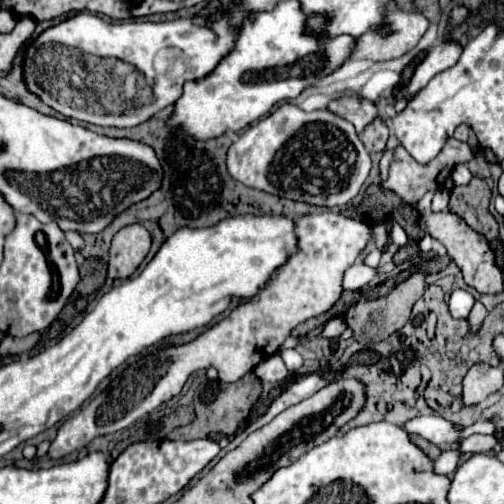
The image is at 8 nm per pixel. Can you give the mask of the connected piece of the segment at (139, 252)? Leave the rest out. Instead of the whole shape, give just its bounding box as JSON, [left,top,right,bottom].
[109,224,151,278]

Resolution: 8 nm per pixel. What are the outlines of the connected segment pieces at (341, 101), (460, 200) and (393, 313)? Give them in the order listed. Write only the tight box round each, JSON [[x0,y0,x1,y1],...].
[[327,96,377,132],[449,176,497,240],[353,272,427,344]]

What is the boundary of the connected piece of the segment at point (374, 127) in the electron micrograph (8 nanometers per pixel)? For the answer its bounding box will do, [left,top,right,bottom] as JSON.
[361,116,389,152]

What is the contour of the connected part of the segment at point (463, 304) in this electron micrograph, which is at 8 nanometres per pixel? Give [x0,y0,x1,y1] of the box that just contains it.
[449,290,475,320]

